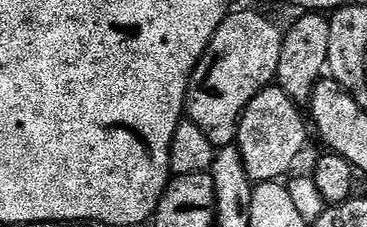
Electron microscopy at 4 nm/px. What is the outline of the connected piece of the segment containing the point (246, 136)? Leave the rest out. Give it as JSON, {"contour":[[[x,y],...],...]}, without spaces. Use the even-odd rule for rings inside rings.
{"contour":[[[279,85],[258,93],[258,97],[246,105],[240,118],[235,146],[240,148],[244,168],[253,184],[283,180],[289,174],[287,171],[295,165],[296,158],[303,153],[304,146],[308,143],[310,127],[305,112],[303,115],[300,111],[303,110]]]}

